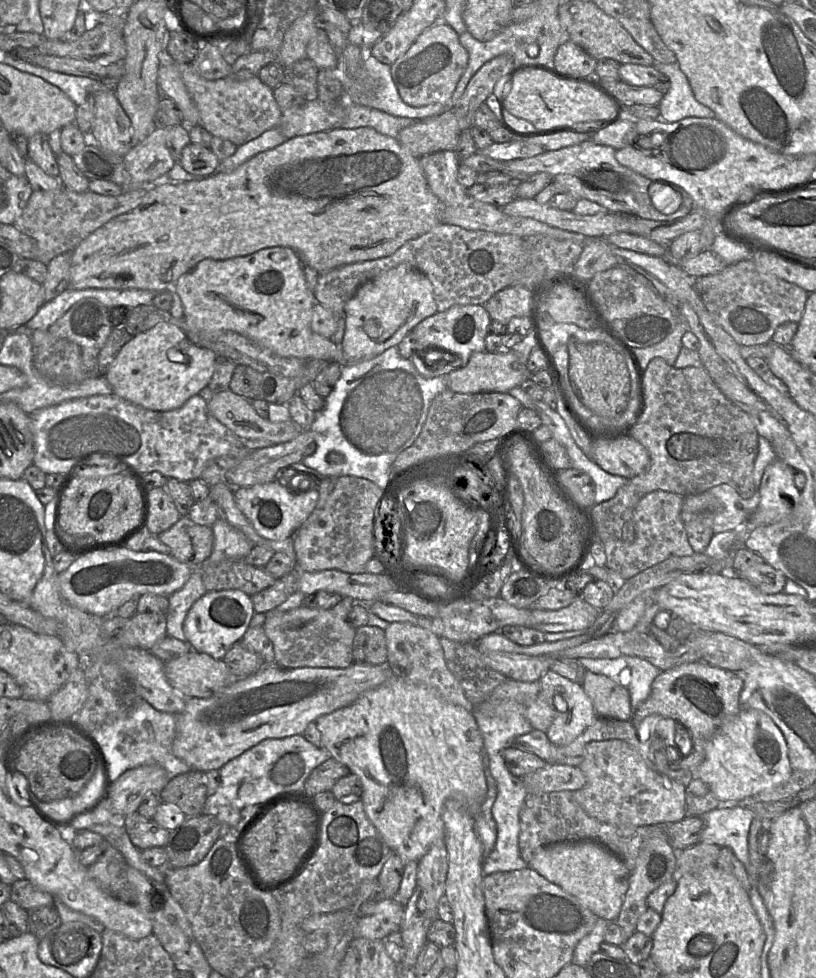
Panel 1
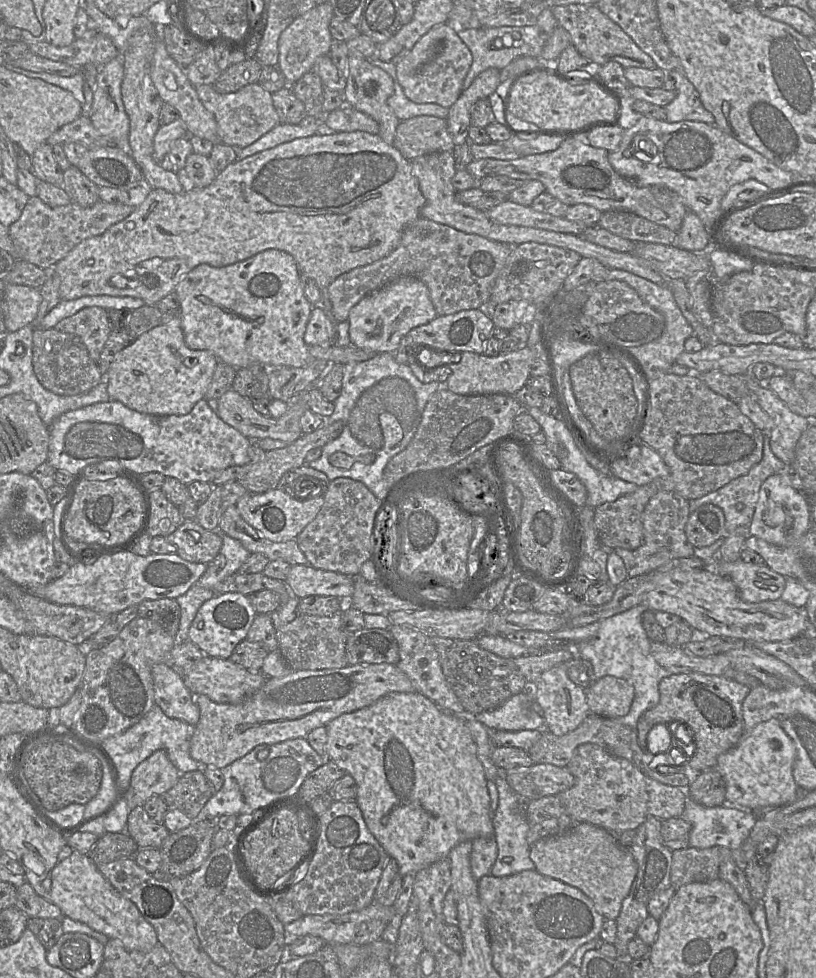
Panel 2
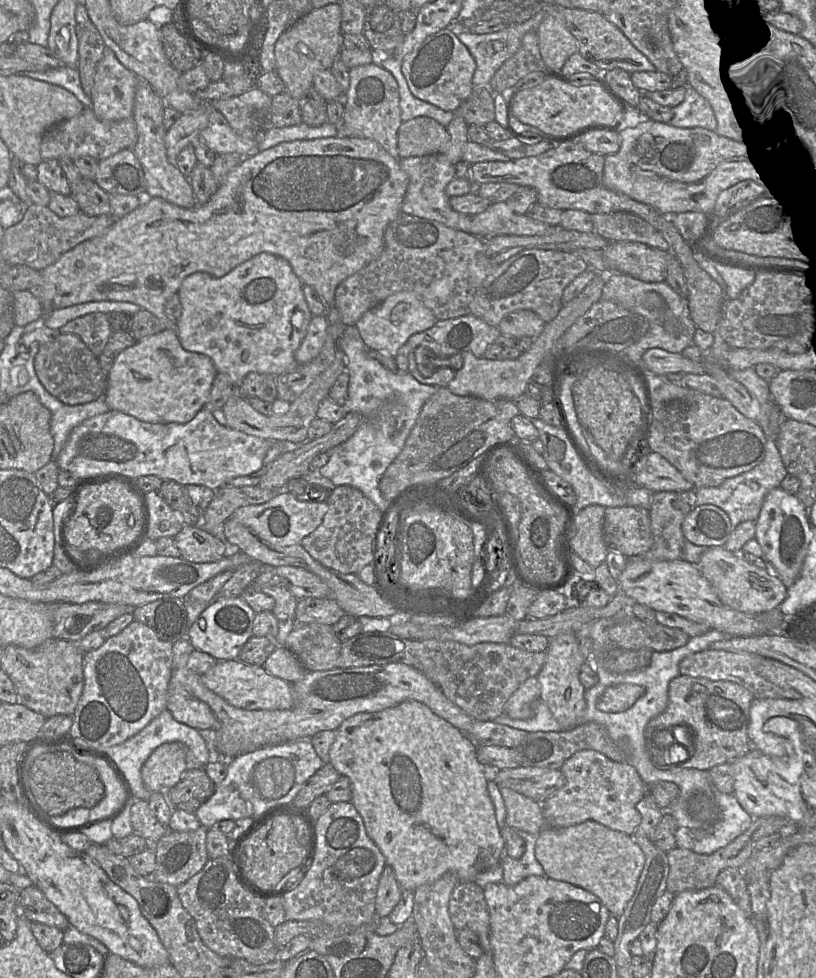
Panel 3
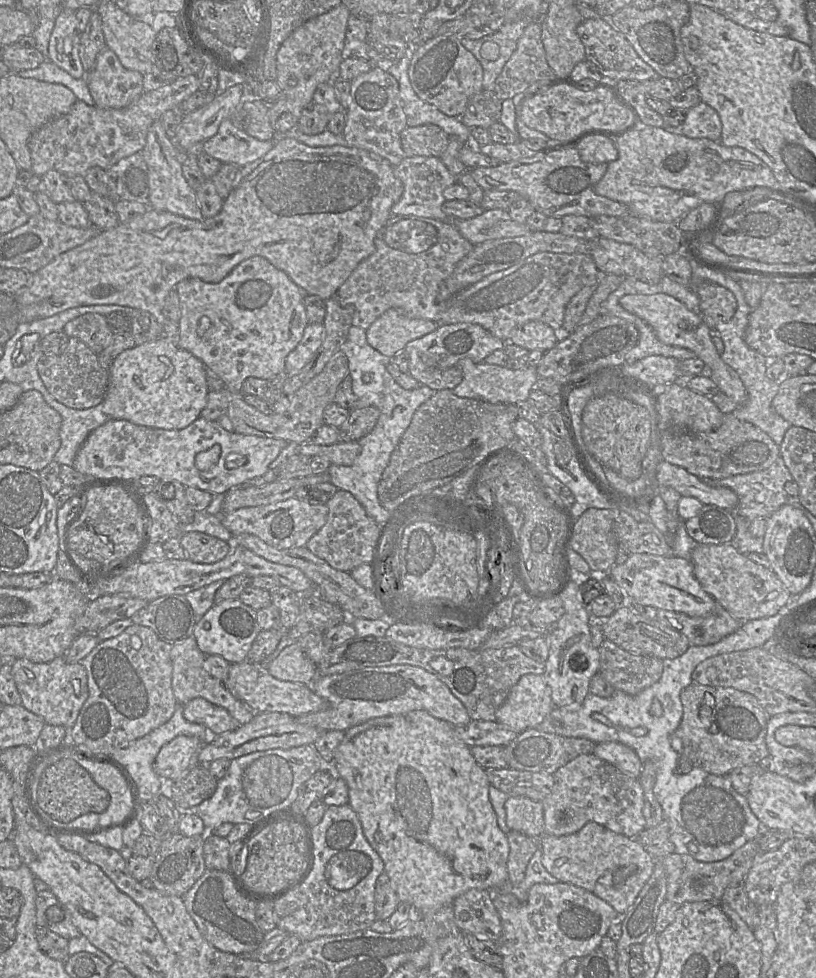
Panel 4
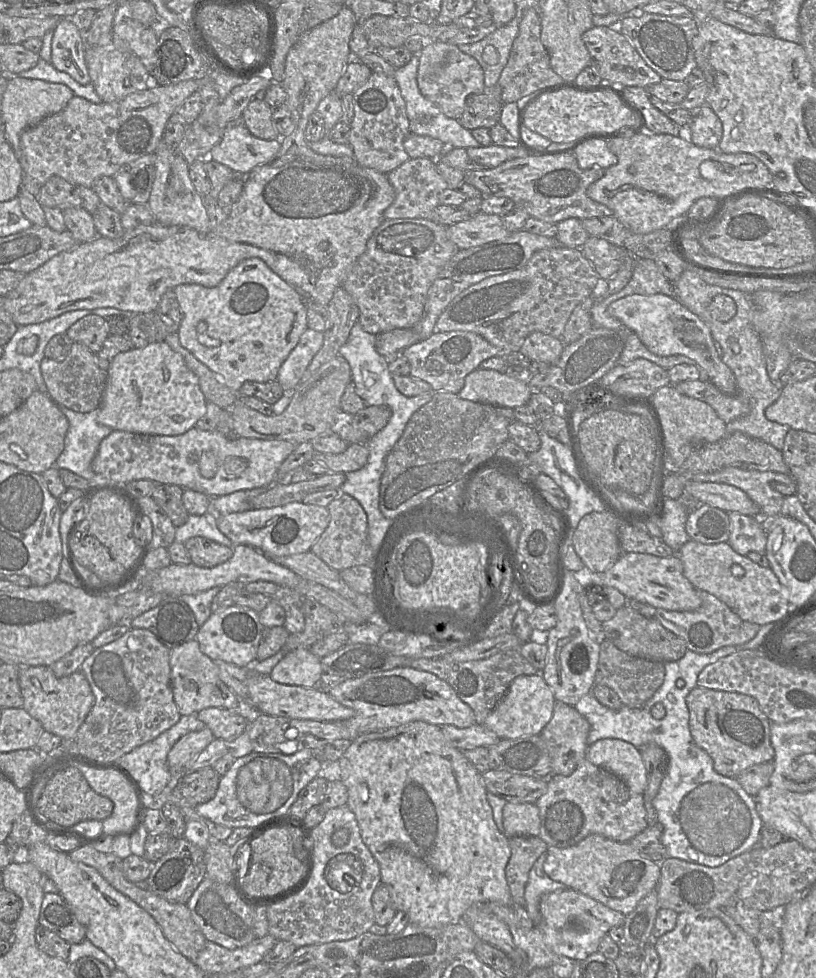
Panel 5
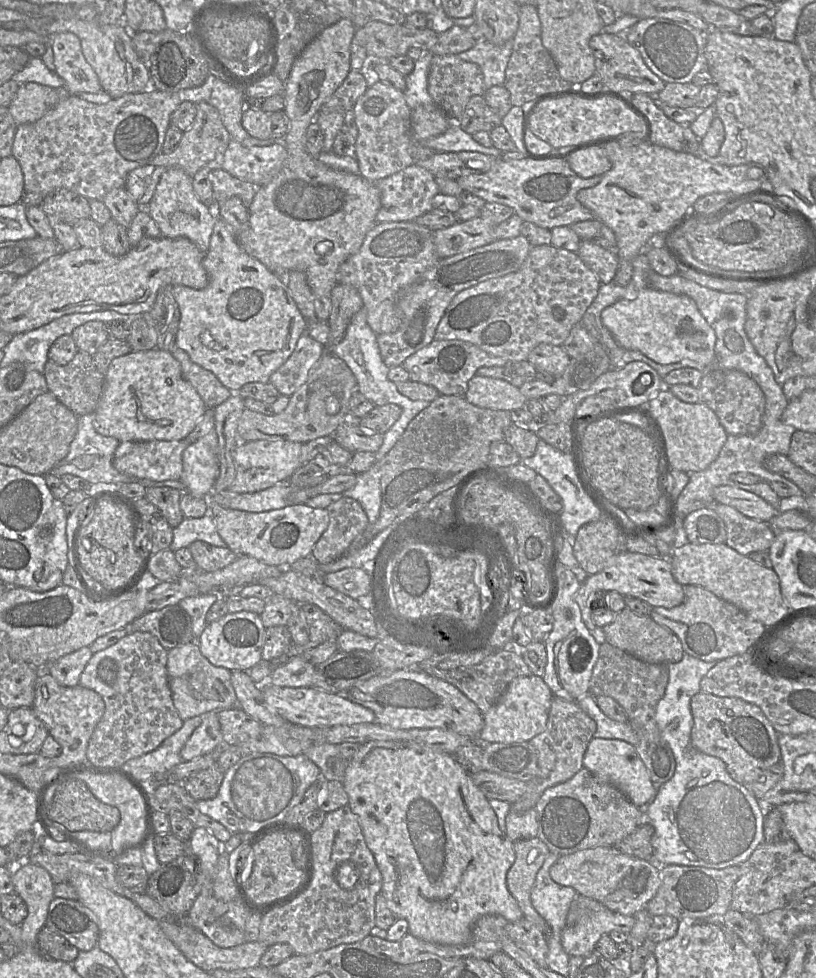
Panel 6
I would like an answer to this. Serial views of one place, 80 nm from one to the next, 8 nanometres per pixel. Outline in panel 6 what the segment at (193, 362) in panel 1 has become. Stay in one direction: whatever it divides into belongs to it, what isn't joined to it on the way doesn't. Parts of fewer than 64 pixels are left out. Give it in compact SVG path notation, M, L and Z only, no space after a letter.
M154 348L131 351L112 360L105 374L104 388L94 411L94 428L105 437L126 441L174 441L185 439L204 416L205 403L195 388L183 377L179 361L169 352Z

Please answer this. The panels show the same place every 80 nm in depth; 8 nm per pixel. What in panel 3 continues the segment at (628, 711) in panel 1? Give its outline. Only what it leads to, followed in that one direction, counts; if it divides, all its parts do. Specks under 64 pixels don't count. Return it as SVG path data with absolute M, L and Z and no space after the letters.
M630 683L613 685L604 691L597 708L606 713L619 713L631 708L645 693L645 689Z

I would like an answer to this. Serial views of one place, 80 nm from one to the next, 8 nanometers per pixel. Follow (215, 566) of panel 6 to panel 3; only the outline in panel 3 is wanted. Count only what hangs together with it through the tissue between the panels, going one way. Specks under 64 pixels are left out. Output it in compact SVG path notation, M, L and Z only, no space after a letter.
M184 525L173 538L181 557L193 563L212 563L224 557L226 545L210 532Z

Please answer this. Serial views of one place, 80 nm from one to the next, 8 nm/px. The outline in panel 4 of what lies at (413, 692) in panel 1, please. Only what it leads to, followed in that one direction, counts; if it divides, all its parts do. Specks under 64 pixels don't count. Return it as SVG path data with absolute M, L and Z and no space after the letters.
M413 710L404 714L398 714L398 715L391 715L391 716L384 716L384 717L378 717L378 718L372 718L366 722L363 722L361 724L358 724L356 726L353 726L345 731L344 738L342 742L339 744L337 749L335 750L334 754L334 765L337 769L337 772L340 776L340 778L344 779L348 786L348 796L349 796L349 805L352 807L352 809L357 813L360 822L362 824L363 832L370 843L370 845L377 851L379 856L384 862L384 871L388 875L397 895L400 900L400 902L407 902L411 904L414 907L414 910L416 913L420 913L423 910L430 910L430 909L440 909L446 906L450 906L453 904L453 901L455 898L460 896L461 894L465 893L466 891L470 889L493 889L498 888L501 886L504 886L506 883L509 883L509 877L508 877L508 871L507 871L507 862L508 862L508 856L509 856L509 843L507 839L507 833L502 832L501 829L498 826L496 813L492 807L492 804L489 799L489 781L486 776L486 770L483 769L473 758L469 746L467 746L461 739L457 737L457 735L454 732L454 727L448 723L447 721L435 718L431 714L429 714L425 710Z

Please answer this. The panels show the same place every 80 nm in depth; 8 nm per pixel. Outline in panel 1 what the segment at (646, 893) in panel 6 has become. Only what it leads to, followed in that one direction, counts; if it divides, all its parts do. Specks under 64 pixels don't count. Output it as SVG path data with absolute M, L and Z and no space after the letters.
M565 841L543 846L535 851L529 867L574 896L598 918L616 922L631 872L603 845L595 841Z

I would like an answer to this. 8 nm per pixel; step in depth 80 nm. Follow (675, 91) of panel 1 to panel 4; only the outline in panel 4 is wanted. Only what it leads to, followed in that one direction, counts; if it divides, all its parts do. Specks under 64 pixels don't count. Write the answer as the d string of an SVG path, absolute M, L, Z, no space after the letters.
M704 102L686 111L683 124L673 129L692 139L708 139L719 142L722 136L722 123L718 113Z

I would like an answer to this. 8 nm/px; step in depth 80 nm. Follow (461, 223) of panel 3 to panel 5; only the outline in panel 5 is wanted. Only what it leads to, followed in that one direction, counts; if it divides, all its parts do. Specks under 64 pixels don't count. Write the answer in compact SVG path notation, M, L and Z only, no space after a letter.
M410 158L387 174L389 183L395 190L393 203L384 211L384 219L417 218L433 220L434 212L440 205L439 196L448 188L437 169L437 163L429 158Z

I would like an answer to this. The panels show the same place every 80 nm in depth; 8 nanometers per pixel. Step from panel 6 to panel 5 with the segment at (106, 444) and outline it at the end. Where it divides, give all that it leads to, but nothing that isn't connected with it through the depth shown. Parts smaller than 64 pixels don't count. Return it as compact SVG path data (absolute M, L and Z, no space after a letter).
M58 405L67 417L69 429L65 436L64 449L55 462L58 469L67 469L85 478L90 485L108 482L106 478L97 476L91 468L99 446L113 430L99 424L97 417L99 408L87 413L75 412L65 406Z

